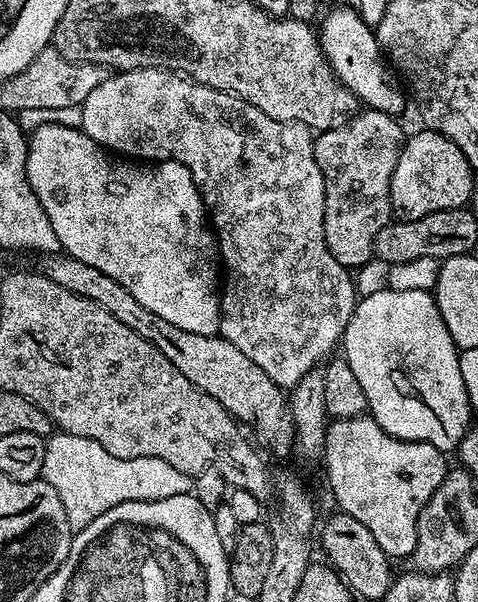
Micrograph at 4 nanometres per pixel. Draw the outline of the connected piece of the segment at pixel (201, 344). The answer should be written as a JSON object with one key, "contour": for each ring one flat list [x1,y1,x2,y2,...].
{"contour":[[63,252,46,254,39,261,39,273,54,280,54,284,62,284,66,292,74,292,106,308,106,312,110,312,114,320,122,320,130,332,138,332,142,340,150,340,150,344,154,344,158,352,162,352,162,356,166,356,166,360,170,360,170,364,174,364,174,368,178,368,178,372,190,380,190,384,206,392,206,396,214,396,214,400,218,400,237,422,252,422,256,429,255,441,261,447,269,446,276,454,293,449,292,414,288,410,285,391,276,386,274,380,270,380,270,376,266,376,266,372,262,372,262,368,258,368,258,364,246,356,246,352,238,352,230,340,219,336,198,336,198,332,186,332,186,328,178,328,170,324,170,320,162,320,162,316,150,312,150,308,142,308,142,304,138,304,138,300,134,300,134,296,130,296,130,292,126,292,118,280,110,280,106,272,90,268,90,264,82,264,82,260,74,256]]}

